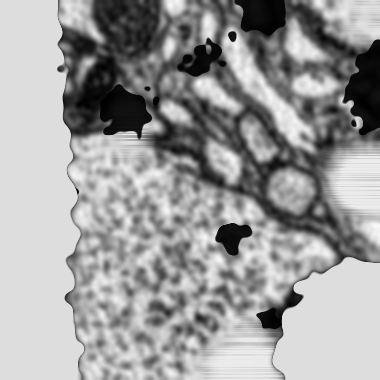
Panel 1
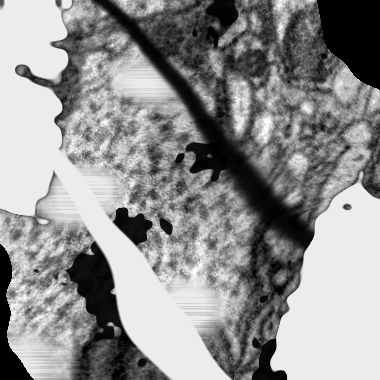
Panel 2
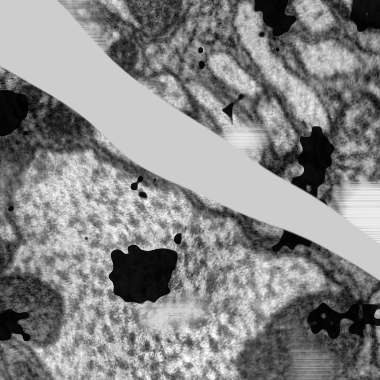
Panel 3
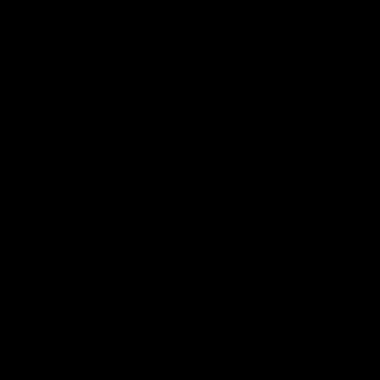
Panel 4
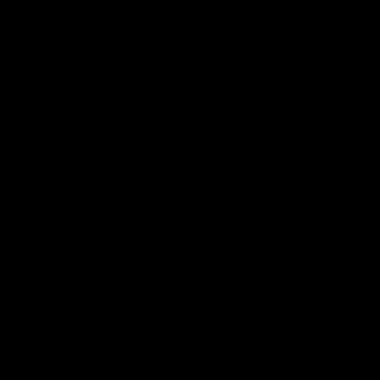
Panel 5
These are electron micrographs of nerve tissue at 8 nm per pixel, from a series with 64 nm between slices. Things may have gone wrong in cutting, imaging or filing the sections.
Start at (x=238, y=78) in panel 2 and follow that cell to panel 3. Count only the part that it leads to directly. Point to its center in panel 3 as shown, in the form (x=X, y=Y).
(x=165, y=91)

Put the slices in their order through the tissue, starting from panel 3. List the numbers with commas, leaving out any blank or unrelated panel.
3, 1, 2

